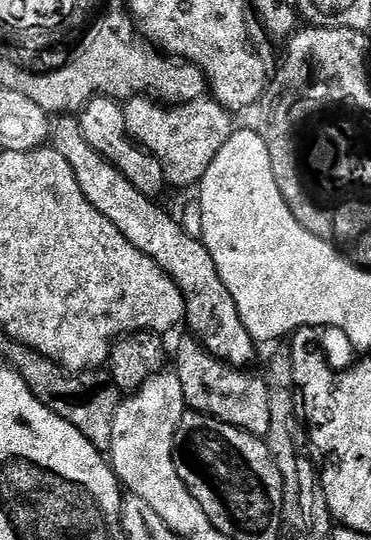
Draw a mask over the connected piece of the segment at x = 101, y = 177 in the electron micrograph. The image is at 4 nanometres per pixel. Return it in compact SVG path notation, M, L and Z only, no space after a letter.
M58 114L50 122L49 143L64 157L64 162L72 166L72 174L76 174L76 182L80 182L80 190L88 202L132 246L143 252L152 262L167 272L176 282L180 294L186 303L185 327L190 327L189 335L200 341L204 350L212 354L220 362L230 364L233 368L243 370L251 367L250 363L257 354L259 345L248 334L244 322L240 322L240 310L236 310L236 302L232 302L232 294L228 294L228 286L224 286L224 278L220 278L220 270L216 270L216 262L212 262L212 254L208 254L205 244L185 227L182 228L158 205L157 199L140 194L100 150L88 146L88 138L84 138L84 130L80 130L78 117L74 114Z

